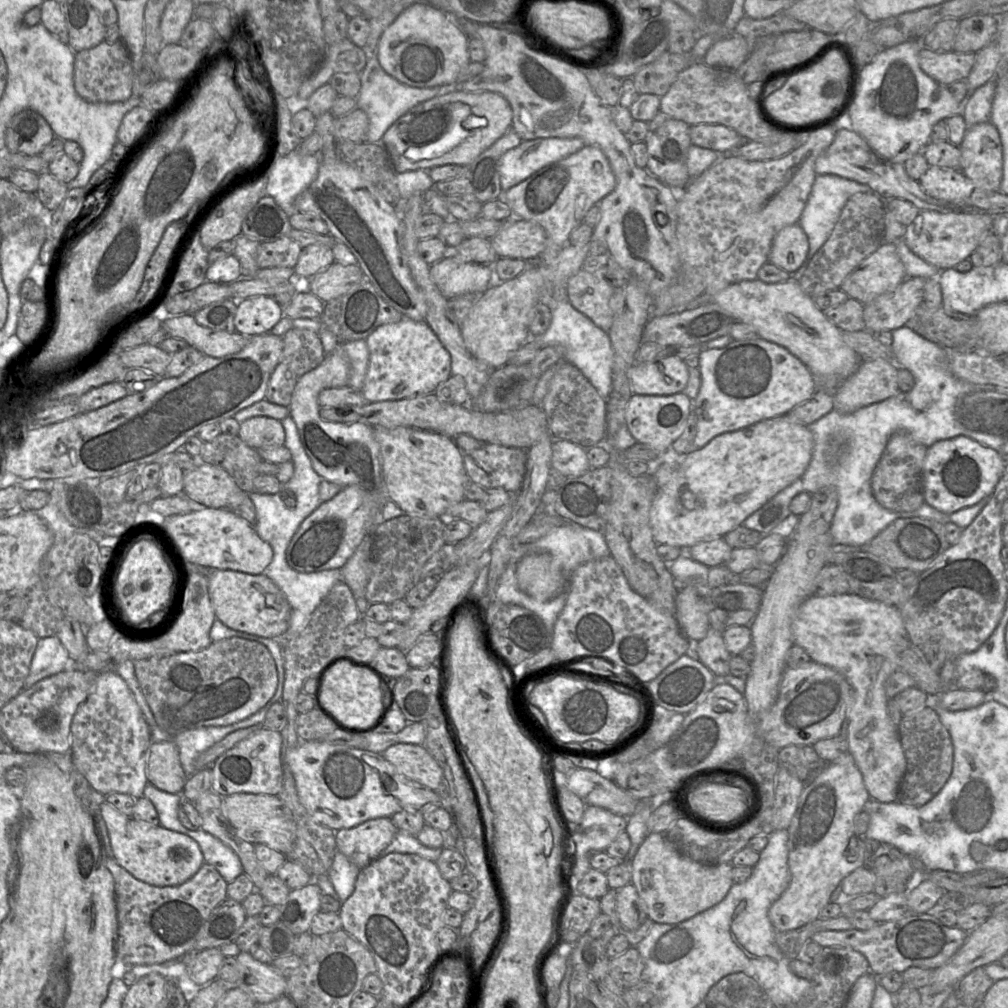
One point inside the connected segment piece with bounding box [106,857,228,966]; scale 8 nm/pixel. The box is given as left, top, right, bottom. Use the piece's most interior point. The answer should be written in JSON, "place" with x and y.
{"place":[156,924]}

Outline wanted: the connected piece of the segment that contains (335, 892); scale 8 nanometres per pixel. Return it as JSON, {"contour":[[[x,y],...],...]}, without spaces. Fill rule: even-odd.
{"contour":[[[337,851],[328,874],[314,878],[323,894],[344,902],[355,889],[355,882],[361,868],[353,864],[344,854]]]}

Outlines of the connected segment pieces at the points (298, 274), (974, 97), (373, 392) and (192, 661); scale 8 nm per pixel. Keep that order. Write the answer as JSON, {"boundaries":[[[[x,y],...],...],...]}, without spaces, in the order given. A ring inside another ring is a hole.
{"boundaries":[[[[313,244],[301,250],[294,272],[297,283],[304,283],[317,272],[325,269],[335,261],[332,246]]],[[[992,79],[970,93],[962,107],[962,116],[967,128],[990,121],[995,87],[996,80]]],[[[404,317],[401,321],[393,324],[384,324],[376,328],[366,339],[366,343],[369,349],[369,364],[367,373],[364,379],[364,384],[361,389],[363,396],[369,402],[378,402],[385,400],[401,400],[405,398],[412,398],[420,395],[426,395],[433,393],[436,387],[447,380],[451,376],[451,357],[446,348],[442,345],[436,334],[426,321],[414,321],[412,319]]],[[[240,637],[213,641],[198,651],[135,660],[134,666],[136,678],[157,725],[172,736],[195,728],[226,726],[246,719],[268,703],[278,685],[276,664],[267,647]]]]}

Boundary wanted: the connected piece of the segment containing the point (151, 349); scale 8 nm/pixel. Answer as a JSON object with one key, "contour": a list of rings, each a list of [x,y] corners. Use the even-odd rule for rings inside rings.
{"contour":[[[146,343],[121,352],[119,356],[127,369],[141,368],[164,377],[172,354]]]}

